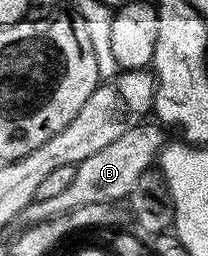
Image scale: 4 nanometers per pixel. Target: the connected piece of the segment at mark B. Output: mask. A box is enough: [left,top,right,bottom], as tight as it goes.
[18,123,166,226]

